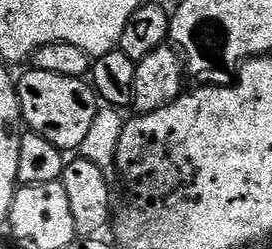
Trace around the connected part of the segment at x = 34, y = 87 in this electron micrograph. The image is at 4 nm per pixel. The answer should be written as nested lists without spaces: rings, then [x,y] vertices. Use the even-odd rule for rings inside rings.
[[[28,68],[23,75],[18,75],[17,89],[19,91],[19,107],[23,117],[22,125],[30,133],[37,136],[45,136],[49,144],[64,152],[75,152],[81,144],[85,144],[85,135],[89,133],[89,127],[93,125],[93,120],[100,117],[101,99],[95,92],[90,81],[74,78],[73,76],[57,76],[57,72],[41,72],[34,68]]]

